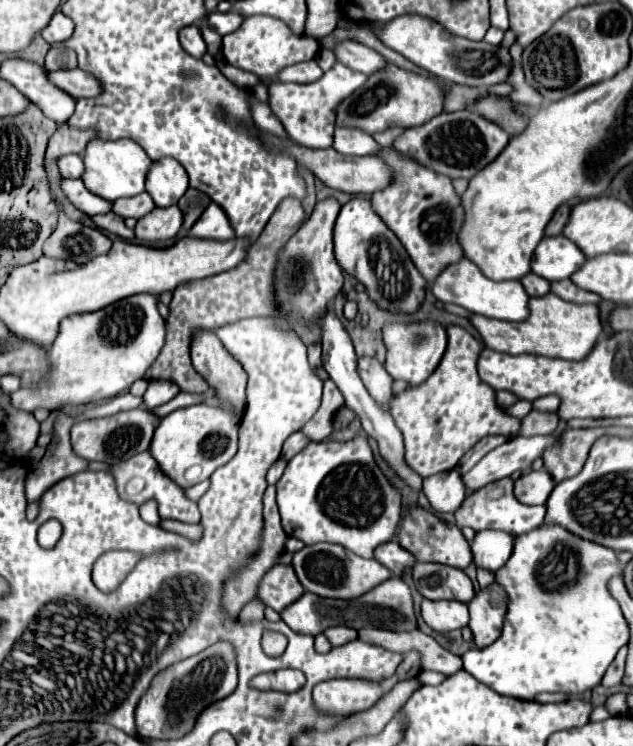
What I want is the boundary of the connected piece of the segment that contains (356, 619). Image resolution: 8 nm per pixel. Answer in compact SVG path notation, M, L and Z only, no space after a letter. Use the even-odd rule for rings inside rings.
M390 578L356 600L330 600L330 598L320 598L316 594L304 592L280 616L294 632L312 634L312 636L316 636L316 634L324 632L328 626L336 626L336 624L344 624L354 630L374 626L374 628L392 628L396 632L410 632L410 630L418 628L412 590L402 578Z

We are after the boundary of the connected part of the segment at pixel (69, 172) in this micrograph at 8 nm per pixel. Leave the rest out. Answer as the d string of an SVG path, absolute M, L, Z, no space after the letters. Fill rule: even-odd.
M68 154L58 162L62 178L82 178L84 174L84 160L78 154Z

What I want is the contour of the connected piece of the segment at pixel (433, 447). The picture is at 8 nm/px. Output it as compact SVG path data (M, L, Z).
M450 324L446 328L446 332L448 332L446 354L444 354L440 366L428 378L428 382L422 382L420 386L414 386L414 388L412 386L406 388L402 394L398 394L398 396L392 398L392 406L390 406L390 414L392 414L394 422L396 422L396 426L400 428L400 432L404 434L406 462L422 478L454 468L458 464L458 460L464 456L464 452L470 450L484 436L494 436L494 434L502 434L506 438L520 436L520 424L522 424L520 418L510 416L504 408L498 406L498 402L496 402L496 390L492 390L486 382L482 382L478 378L476 362L478 362L482 350L486 348L484 342L482 342L482 338L472 336L466 328L456 326L456 324Z

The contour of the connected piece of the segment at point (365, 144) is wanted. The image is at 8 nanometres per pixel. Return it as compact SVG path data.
M340 130L334 132L334 144L332 148L344 156L366 156L376 154L382 146L362 130Z

